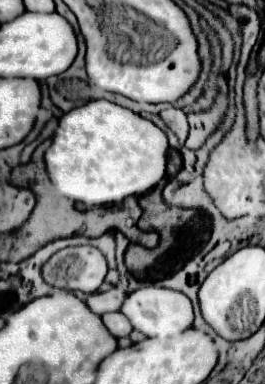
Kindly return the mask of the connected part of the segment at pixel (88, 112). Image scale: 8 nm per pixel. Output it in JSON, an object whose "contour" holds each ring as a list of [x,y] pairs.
{"contour":[[[97,99],[61,117],[53,143],[45,153],[45,161],[49,177],[61,195],[73,201],[81,201],[87,207],[97,207],[107,203],[121,203],[125,197],[143,195],[149,189],[153,189],[165,177],[167,151],[169,151],[167,133],[159,129],[153,121],[111,101]]]}

